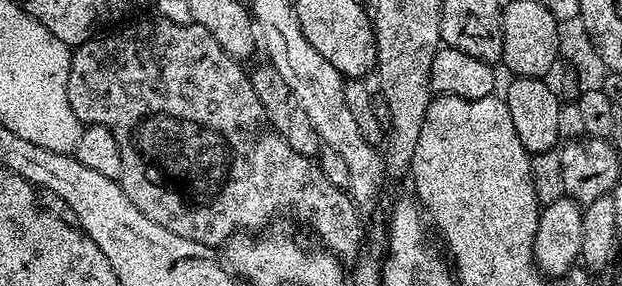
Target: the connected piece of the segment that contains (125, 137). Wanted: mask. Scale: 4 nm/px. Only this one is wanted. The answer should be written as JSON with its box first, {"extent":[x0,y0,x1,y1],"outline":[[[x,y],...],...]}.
{"extent":[66,17,364,262],"outline":[[[144,17],[121,29],[109,28],[104,31],[109,33],[93,35],[75,46],[72,53],[66,83],[70,107],[85,126],[105,125],[111,129],[122,155],[118,180],[130,203],[146,219],[162,223],[166,231],[213,247],[223,246],[241,231],[263,230],[260,228],[279,209],[292,208],[293,215],[301,217],[316,232],[323,248],[341,262],[355,262],[361,256],[360,244],[364,241],[357,202],[326,179],[319,160],[298,155],[278,135],[258,95],[254,95],[252,78],[246,69],[244,73],[240,66],[243,64],[226,55],[206,27],[187,24],[168,17]]]}

